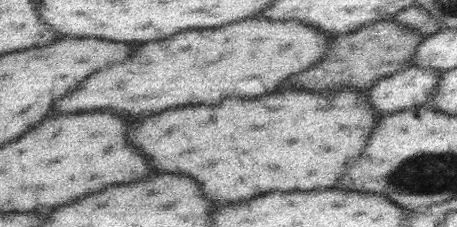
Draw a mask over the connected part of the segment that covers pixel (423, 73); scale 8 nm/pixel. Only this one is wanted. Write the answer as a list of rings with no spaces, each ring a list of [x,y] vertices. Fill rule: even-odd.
[[[411,66],[373,83],[367,91],[369,101],[383,115],[427,106],[441,81],[441,73],[435,68]]]

